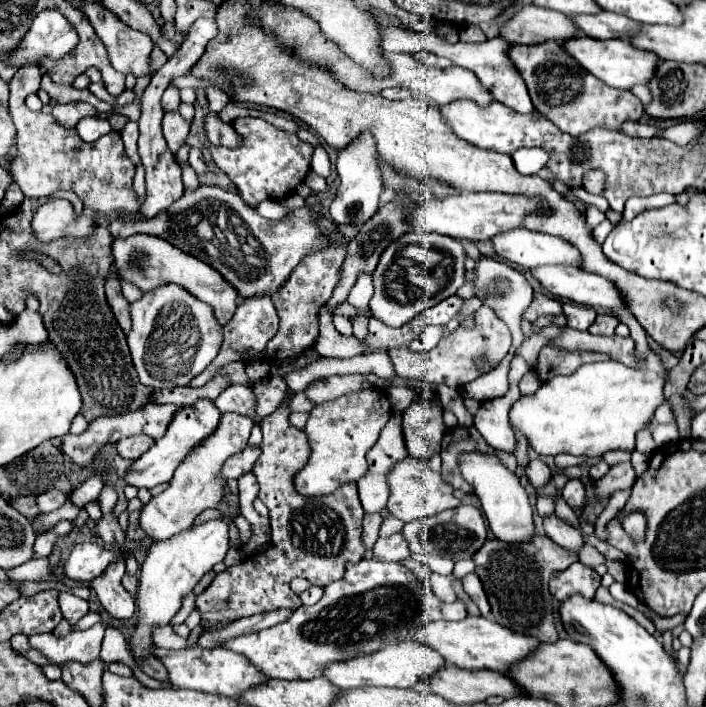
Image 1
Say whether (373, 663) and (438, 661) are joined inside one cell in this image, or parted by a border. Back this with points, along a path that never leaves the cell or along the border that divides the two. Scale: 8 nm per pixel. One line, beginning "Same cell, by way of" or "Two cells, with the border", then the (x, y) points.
Same cell, by way of (405, 653)

